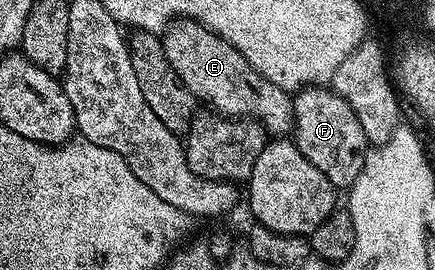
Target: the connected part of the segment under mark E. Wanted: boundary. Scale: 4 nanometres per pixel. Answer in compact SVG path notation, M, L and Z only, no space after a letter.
M178 19L165 29L161 45L167 54L167 62L171 62L171 70L179 74L183 86L187 86L194 100L203 104L207 103L204 105L207 105L214 113L225 118L255 120L273 138L281 138L294 131L293 96L284 92L279 86L275 86L275 82L267 82L267 78L263 78L263 74L259 74L255 66L247 62L247 58L243 58L238 48L228 44L221 36L215 35L205 25L197 24L194 20Z

